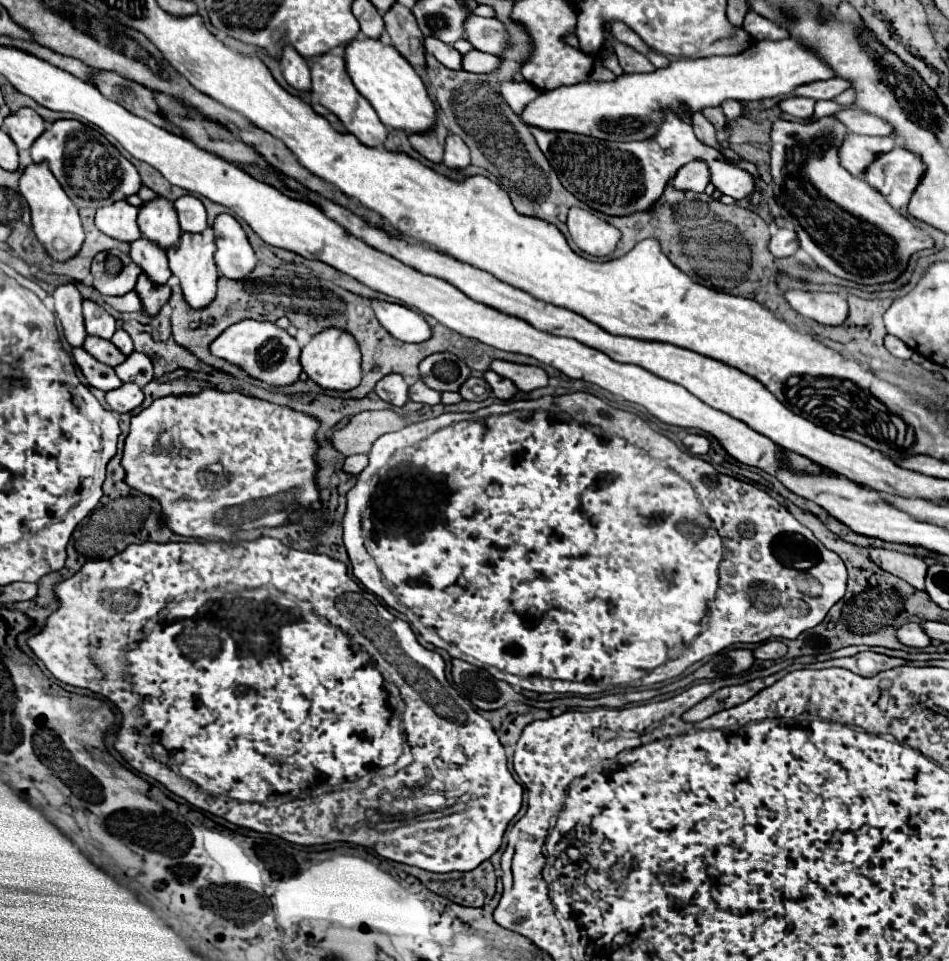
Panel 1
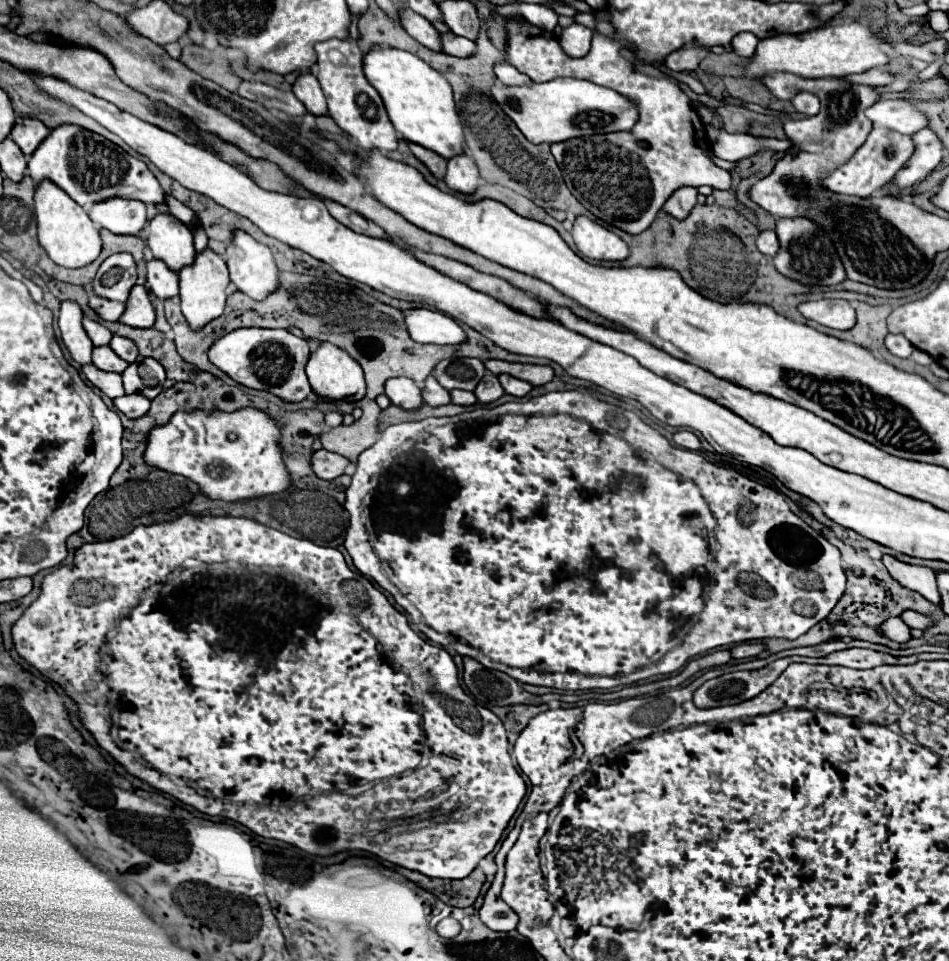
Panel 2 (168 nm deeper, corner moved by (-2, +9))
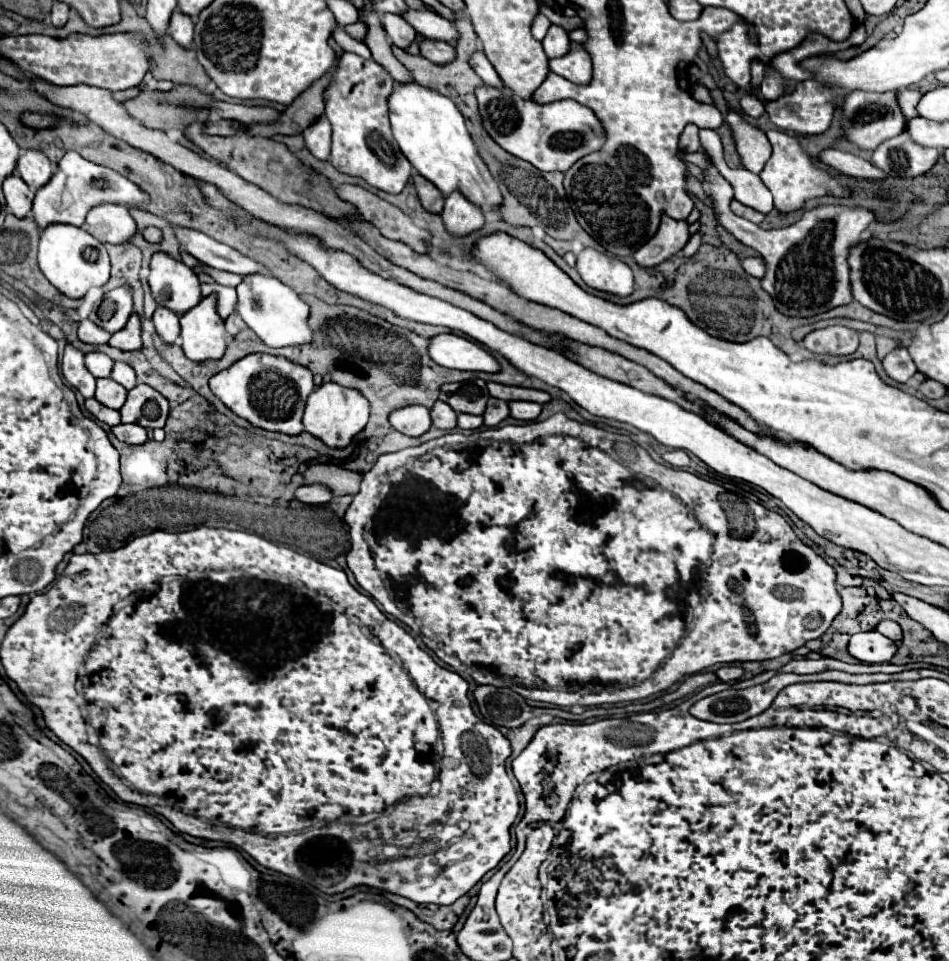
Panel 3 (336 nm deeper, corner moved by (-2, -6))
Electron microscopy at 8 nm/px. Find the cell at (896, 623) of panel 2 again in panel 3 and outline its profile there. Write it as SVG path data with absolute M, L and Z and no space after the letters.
M876 631L856 633L848 641L848 653L862 663L886 663L896 651L894 641L878 635Z

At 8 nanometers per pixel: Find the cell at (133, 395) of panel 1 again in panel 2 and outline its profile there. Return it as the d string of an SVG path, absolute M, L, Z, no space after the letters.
M134 392L134 394L124 394L120 398L114 400L114 406L126 414L128 418L140 418L148 412L150 408L150 400L146 396L142 396L140 392Z

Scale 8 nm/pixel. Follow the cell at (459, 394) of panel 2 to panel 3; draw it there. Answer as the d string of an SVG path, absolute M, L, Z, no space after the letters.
M458 415L458 427L460 429L474 431L474 429L480 429L482 423L484 423L484 419L478 415Z

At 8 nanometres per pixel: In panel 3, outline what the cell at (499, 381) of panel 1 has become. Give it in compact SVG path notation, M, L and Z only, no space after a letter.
M510 401L510 415L518 421L536 421L542 407L530 401Z

